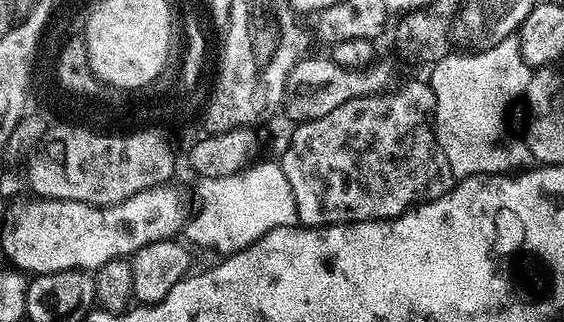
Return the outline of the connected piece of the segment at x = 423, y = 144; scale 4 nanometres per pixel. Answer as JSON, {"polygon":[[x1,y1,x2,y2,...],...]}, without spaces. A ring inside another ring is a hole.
{"polygon":[[426,79,411,80,408,84,401,85,396,92,391,91,384,90,378,94,353,98,342,106,337,106,337,110,329,110,329,114,324,114,321,118,305,120,292,127,295,129,291,132,291,141,288,142,287,149,283,152,281,163,285,170,285,178,289,178,289,186,293,190,295,215,300,225,309,228,326,228,329,224,360,224,366,220,392,220,394,216,400,216,407,209,415,207,416,204,427,204,431,200,441,198,452,188,453,177,449,158,445,158,445,150,441,150,435,133,433,119,435,95,430,83]]}

